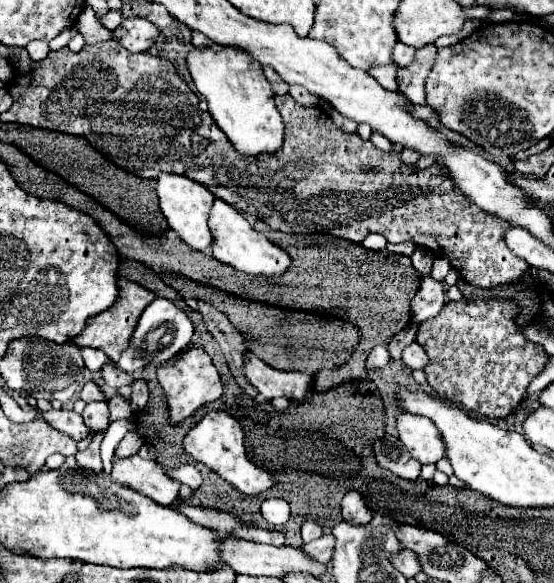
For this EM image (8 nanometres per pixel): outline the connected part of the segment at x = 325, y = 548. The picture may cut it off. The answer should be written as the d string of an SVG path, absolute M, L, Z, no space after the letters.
M323 534L321 538L309 542L309 544L303 544L301 548L315 560L319 562L331 562L333 560L333 546L335 546L335 540L333 540L333 534Z

